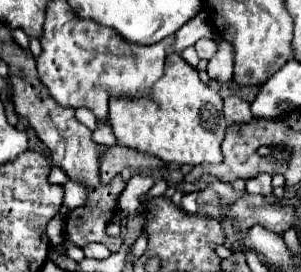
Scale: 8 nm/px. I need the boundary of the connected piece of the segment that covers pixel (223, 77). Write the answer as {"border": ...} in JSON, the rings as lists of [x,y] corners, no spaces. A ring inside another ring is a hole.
{"border":[[[221,41],[217,53],[209,59],[207,75],[219,83],[231,81],[231,77],[233,77],[233,47],[227,41]]]}

